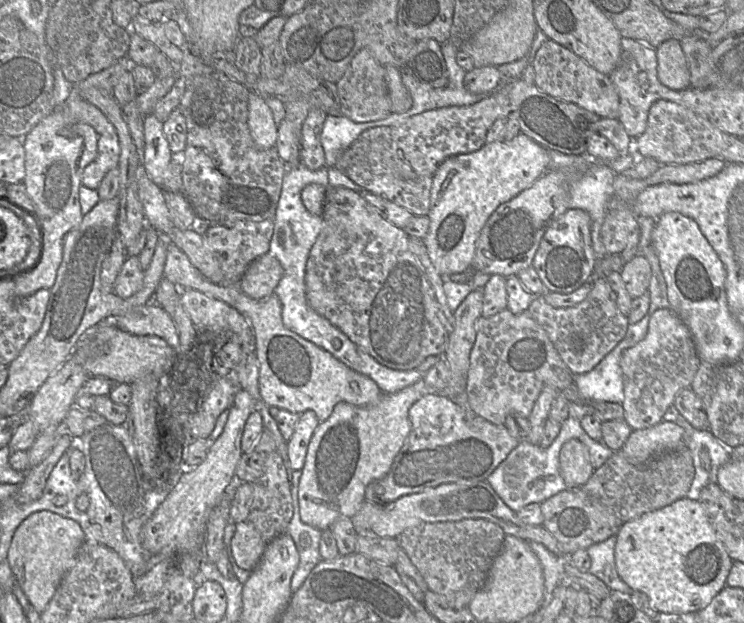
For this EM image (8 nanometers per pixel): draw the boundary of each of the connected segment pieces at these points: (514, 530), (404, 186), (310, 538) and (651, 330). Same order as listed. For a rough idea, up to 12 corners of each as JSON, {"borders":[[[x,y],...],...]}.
{"borders":[[[487,481],[441,484],[391,503],[364,501],[360,536],[396,538],[424,523],[485,519],[563,557]],[[390,126],[365,130],[335,166],[362,189],[427,216],[433,176],[398,175]],[[293,470],[293,517],[289,534],[300,562],[291,580],[294,594],[322,561],[322,530],[301,520],[298,488],[302,470]],[[672,309],[620,358],[630,428],[663,421],[700,363]]]}

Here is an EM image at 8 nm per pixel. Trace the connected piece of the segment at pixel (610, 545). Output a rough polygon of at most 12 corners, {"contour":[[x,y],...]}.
{"contour":[[616,535],[588,547],[589,573],[630,595],[615,565]]}

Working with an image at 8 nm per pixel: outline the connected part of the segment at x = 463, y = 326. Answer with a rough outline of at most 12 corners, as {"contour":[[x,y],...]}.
{"contour":[[483,288],[459,305],[444,359],[450,380],[438,395],[466,392]]}

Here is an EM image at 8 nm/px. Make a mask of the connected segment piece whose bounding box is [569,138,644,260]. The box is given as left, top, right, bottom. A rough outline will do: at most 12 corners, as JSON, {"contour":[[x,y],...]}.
{"contour":[[635,138],[628,154],[596,162],[572,184],[569,208],[591,218],[596,260],[608,254],[600,236],[613,177],[643,161]]}

